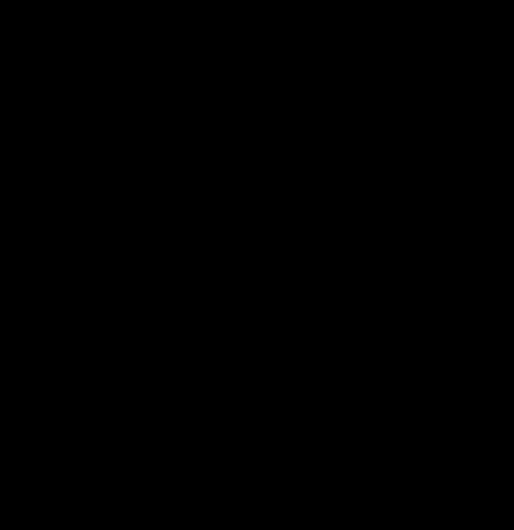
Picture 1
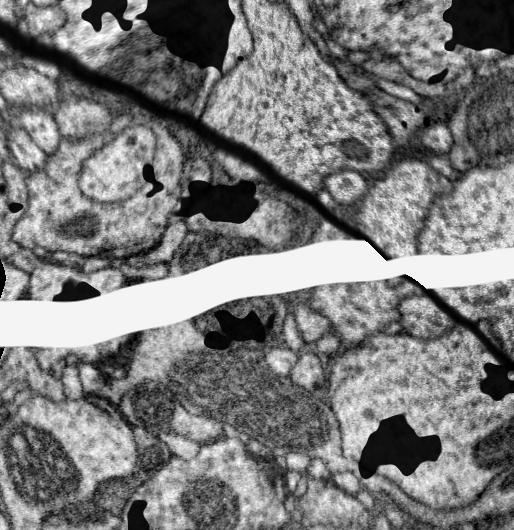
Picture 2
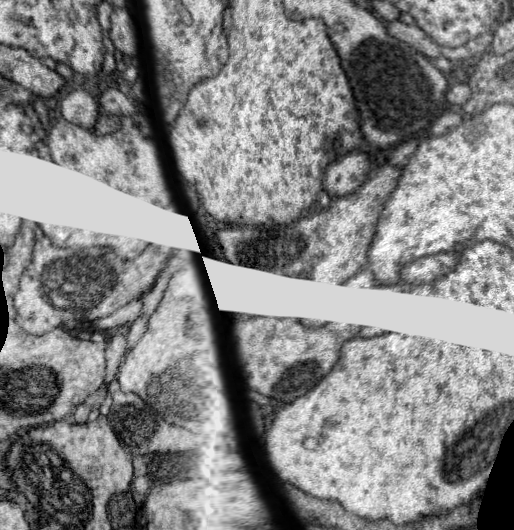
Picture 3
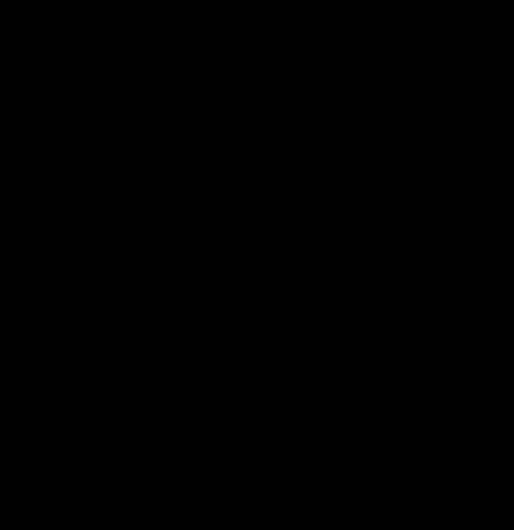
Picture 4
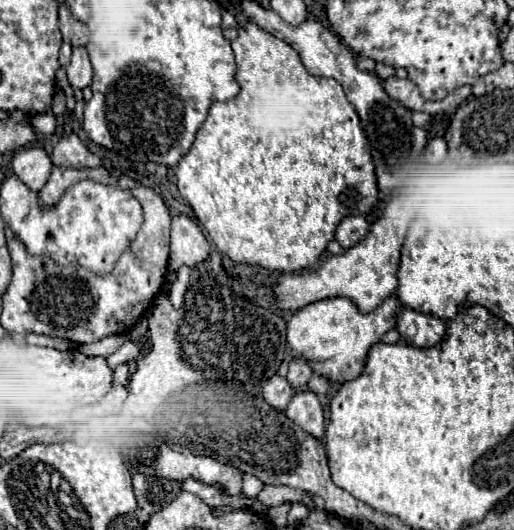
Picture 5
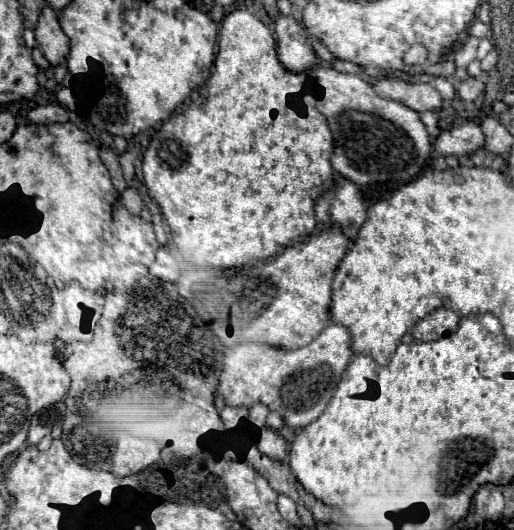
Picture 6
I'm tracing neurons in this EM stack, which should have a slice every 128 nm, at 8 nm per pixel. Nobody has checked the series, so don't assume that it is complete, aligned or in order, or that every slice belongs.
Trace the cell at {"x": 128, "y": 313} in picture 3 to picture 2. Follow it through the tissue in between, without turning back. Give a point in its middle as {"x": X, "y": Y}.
{"x": 94, "y": 263}

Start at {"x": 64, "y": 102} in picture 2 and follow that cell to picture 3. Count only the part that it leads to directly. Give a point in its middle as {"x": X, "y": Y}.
{"x": 115, "y": 103}

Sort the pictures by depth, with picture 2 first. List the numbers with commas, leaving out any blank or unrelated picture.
2, 5, 3, 6

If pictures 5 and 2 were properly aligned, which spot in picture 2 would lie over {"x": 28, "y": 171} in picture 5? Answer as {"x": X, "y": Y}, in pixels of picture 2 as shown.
{"x": 38, "y": 120}

